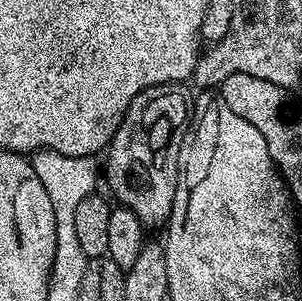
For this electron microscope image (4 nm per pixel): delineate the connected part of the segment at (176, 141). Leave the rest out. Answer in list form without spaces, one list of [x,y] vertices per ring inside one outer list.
[[[183,85],[148,87],[139,94],[105,151],[107,183],[112,193],[122,206],[137,213],[147,229],[161,226],[170,217],[175,190],[179,183],[181,187],[181,152],[189,135],[187,122],[191,119],[191,95],[185,88]]]

